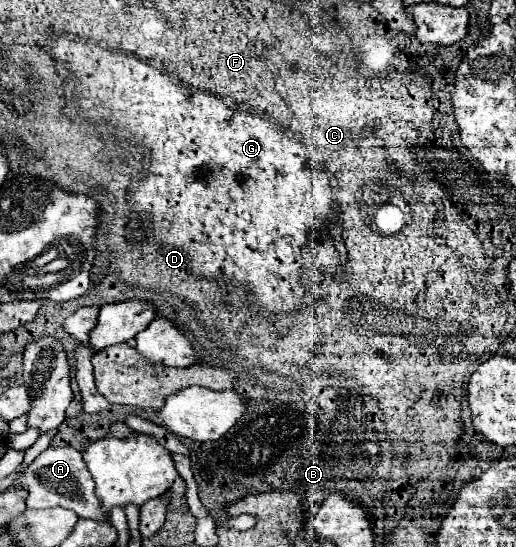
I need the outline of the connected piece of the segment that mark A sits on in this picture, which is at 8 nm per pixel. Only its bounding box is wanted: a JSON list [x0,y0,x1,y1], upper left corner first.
[16,446,110,520]

